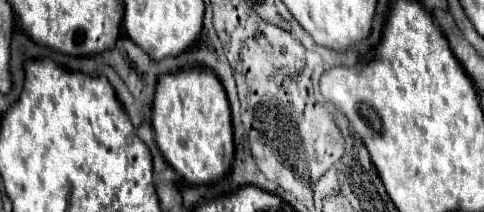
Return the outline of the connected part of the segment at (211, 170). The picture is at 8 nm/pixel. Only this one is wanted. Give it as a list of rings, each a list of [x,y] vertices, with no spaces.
[[[182,69],[158,79],[152,103],[152,129],[156,143],[172,169],[188,185],[220,181],[234,161],[234,131],[226,91],[208,69]]]

